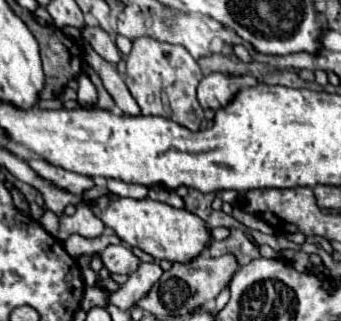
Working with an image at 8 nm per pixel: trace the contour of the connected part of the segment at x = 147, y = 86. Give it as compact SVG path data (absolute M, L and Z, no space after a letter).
M141 36L133 40L133 48L127 56L127 72L125 84L131 96L137 100L141 114L145 116L161 116L185 126L187 130L197 132L203 122L203 108L195 98L197 84L203 74L193 60L193 56L183 48L169 42L161 42L149 36Z

